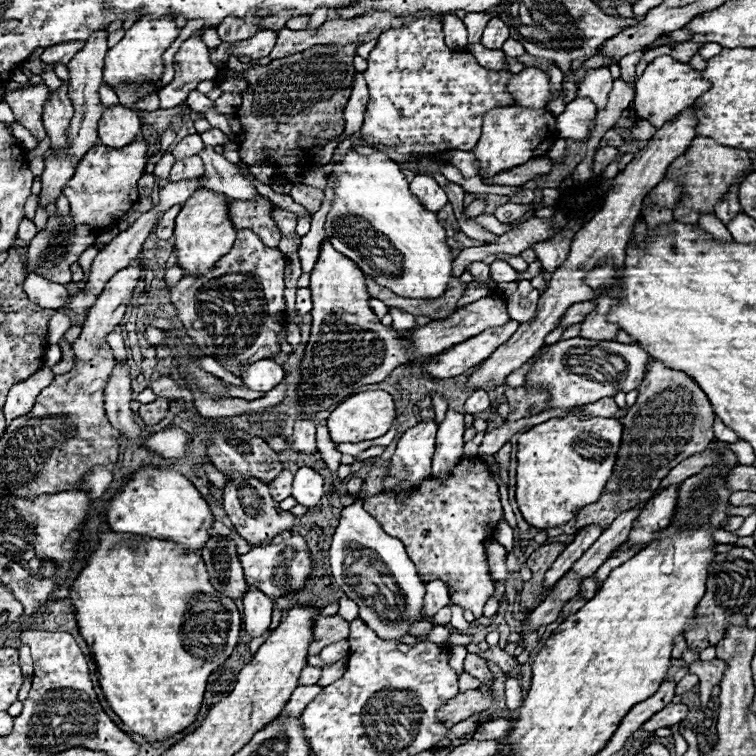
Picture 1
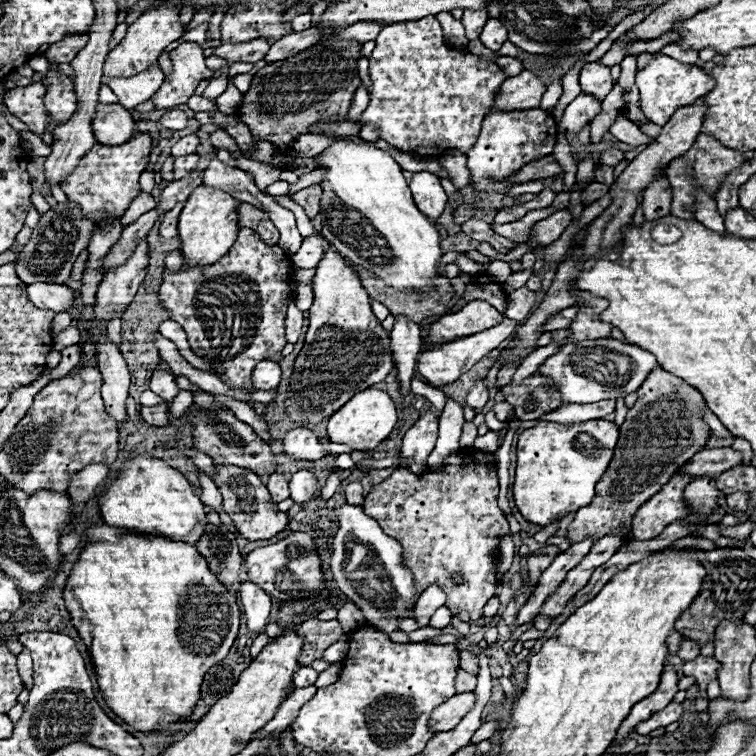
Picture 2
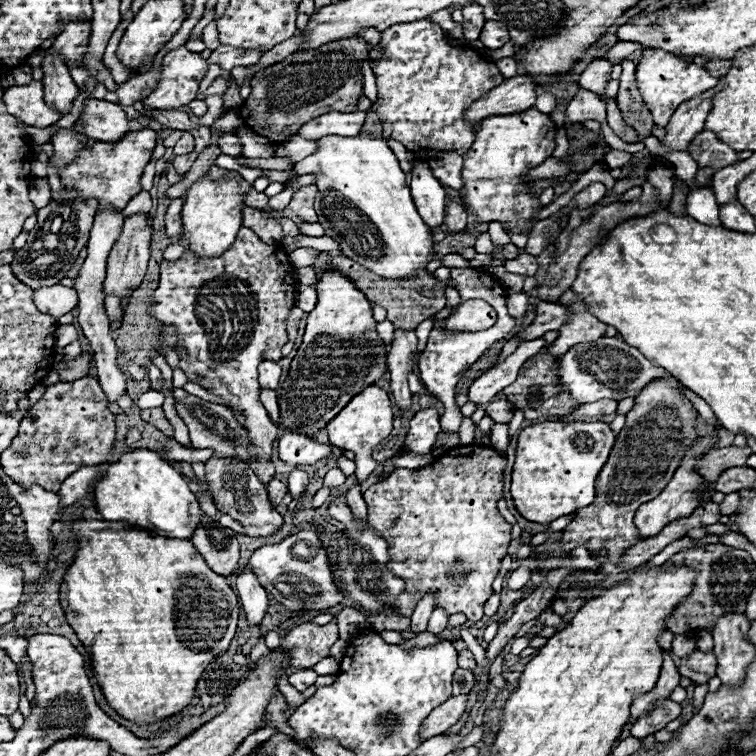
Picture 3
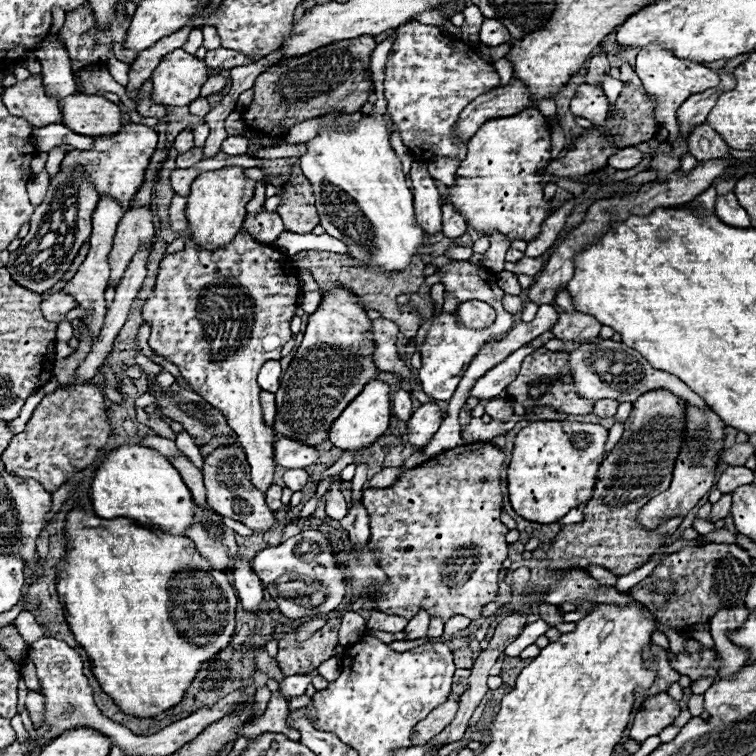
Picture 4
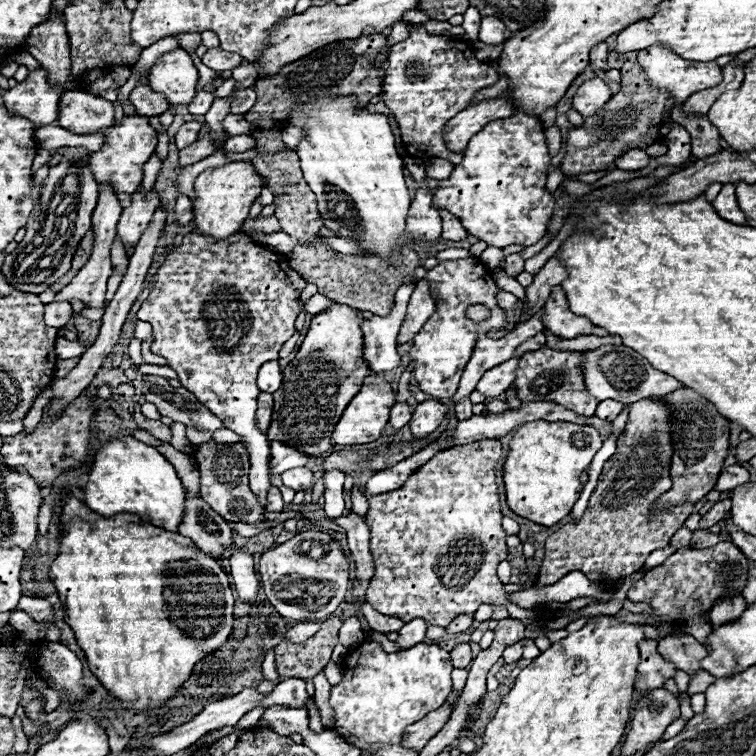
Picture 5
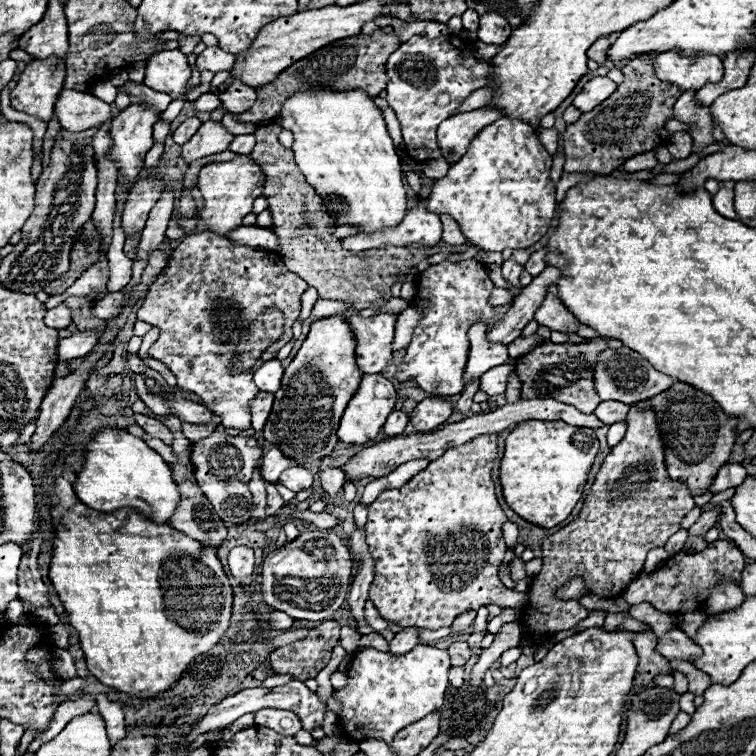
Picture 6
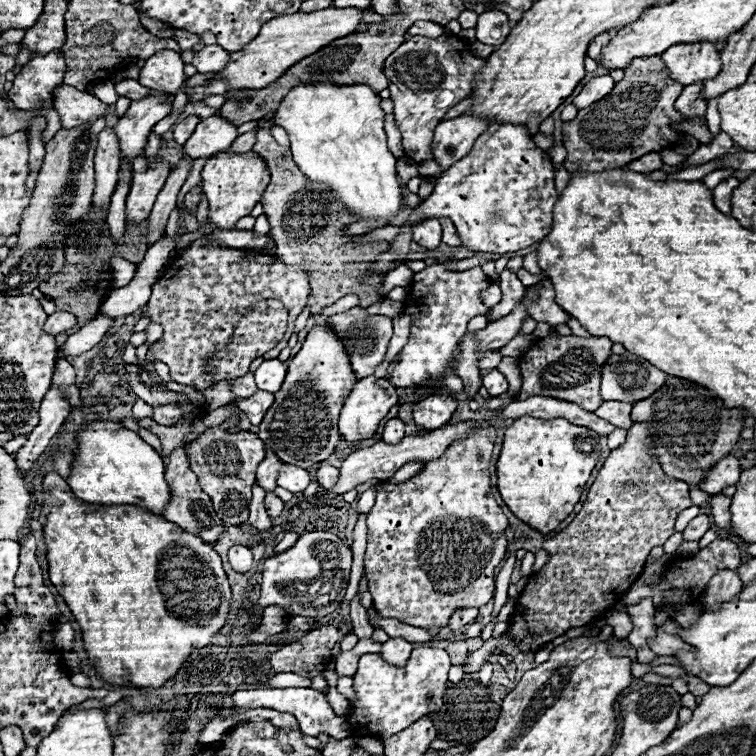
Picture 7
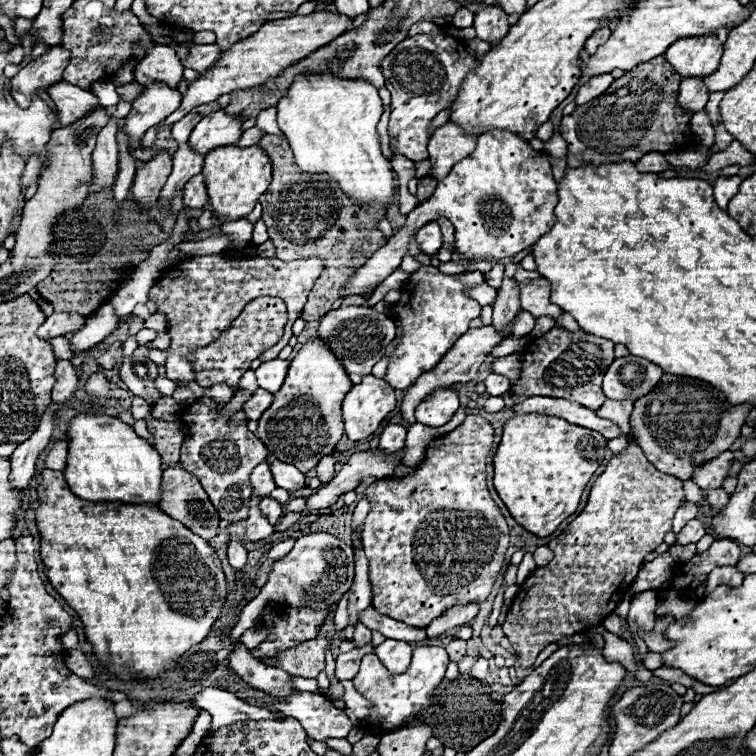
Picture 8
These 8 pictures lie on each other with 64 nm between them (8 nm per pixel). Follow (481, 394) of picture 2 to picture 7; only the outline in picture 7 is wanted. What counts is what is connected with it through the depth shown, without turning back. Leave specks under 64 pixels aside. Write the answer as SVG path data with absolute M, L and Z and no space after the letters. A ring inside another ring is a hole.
M492 370L488 376L484 376L482 384L490 392L490 396L500 396L500 394L508 392L508 380L498 370Z

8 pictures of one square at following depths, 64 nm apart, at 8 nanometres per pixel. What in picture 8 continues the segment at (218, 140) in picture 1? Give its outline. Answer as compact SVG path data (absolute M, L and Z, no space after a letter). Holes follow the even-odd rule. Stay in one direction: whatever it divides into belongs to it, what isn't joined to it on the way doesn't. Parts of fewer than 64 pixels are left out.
M252 126L252 128L244 130L242 138L238 140L238 146L242 146L242 148L248 148L248 146L254 146L254 144L258 144L258 142L262 140L262 134L266 134L266 132L264 132L264 130L260 130L260 128L256 128L256 126Z

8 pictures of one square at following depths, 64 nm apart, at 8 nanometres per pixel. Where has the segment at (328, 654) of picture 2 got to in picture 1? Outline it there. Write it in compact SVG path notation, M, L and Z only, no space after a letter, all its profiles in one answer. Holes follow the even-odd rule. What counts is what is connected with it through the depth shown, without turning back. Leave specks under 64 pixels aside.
M340 640L340 642L332 644L332 646L326 646L320 652L320 658L324 660L324 666L328 666L328 664L332 664L332 662L336 662L346 655L348 655L348 640Z

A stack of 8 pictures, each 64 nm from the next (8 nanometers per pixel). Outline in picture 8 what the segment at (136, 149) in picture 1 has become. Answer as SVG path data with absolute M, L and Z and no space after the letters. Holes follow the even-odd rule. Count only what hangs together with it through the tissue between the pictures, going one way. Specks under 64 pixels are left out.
M164 82L146 84L140 96L132 102L130 114L124 118L124 132L130 142L138 142L140 136L150 128L160 124L168 114L180 106L182 94L178 88L170 88Z

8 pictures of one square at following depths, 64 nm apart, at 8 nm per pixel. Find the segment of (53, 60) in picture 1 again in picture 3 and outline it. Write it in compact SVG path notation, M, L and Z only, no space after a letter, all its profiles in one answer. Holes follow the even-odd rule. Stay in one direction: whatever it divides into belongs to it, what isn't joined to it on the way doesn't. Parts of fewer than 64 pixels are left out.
M76 20L74 24L70 22L58 38L54 38L54 44L50 50L60 52L66 56L66 64L70 68L80 68L82 66L82 58L86 54L88 48L88 40L90 38L90 20L80 22Z

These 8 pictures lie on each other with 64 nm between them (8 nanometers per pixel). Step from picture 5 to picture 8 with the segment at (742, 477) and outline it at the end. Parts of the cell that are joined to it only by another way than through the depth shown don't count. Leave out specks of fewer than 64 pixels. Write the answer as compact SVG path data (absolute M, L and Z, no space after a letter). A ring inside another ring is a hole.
M724 452L700 466L694 468L694 474L692 474L692 480L702 488L702 490L712 490L712 488L722 488L722 482L724 478L728 476L728 470L732 466L732 452Z

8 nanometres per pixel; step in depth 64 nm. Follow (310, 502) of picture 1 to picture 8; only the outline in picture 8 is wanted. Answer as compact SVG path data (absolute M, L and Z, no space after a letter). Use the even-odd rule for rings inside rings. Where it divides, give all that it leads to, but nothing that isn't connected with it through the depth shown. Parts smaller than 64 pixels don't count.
M270 458L270 470L272 470L272 476L274 476L274 482L278 488L284 488L284 490L300 490L304 488L304 480L306 476L292 464L286 464L286 462L280 462L276 458Z

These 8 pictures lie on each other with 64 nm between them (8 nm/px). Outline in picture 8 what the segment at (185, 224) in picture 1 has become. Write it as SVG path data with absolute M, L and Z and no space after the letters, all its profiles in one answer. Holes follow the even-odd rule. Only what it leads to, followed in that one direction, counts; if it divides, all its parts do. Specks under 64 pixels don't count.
M228 144L214 148L212 152L206 154L202 172L206 174L206 186L210 204L214 206L214 216L222 222L234 222L244 218L268 188L272 178L272 164L268 154L264 154L264 150L258 144L248 148Z

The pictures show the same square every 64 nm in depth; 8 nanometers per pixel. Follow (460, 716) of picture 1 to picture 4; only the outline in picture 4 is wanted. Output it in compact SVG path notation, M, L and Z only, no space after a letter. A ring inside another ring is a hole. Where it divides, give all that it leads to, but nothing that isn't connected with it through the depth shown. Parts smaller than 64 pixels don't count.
M446 700L436 710L432 710L422 722L418 722L412 728L412 734L410 734L412 746L422 746L430 742L440 730L444 730L444 726L448 726L448 722L452 722L452 718L456 716L456 710L458 710L458 700Z

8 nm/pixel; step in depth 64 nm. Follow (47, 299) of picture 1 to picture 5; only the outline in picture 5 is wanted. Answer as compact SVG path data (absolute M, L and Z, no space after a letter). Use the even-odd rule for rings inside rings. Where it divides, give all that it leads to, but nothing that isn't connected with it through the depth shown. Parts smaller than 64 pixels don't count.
M50 302L46 304L46 314L44 314L44 322L48 326L54 328L62 328L70 322L72 318L72 306L70 302Z

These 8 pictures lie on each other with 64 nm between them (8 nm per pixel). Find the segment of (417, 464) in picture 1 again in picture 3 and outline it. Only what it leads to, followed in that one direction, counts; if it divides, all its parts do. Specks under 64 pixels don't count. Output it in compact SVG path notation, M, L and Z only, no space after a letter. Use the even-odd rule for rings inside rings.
M422 408L410 420L410 428L406 434L406 450L428 454L436 442L440 432L440 414L436 408Z

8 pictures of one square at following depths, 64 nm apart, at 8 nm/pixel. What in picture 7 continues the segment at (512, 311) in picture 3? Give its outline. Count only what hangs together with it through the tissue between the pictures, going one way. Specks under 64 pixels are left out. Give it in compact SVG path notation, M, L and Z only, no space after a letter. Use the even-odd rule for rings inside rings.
M492 284L490 288L482 290L480 300L482 300L482 304L486 304L488 308L492 308L496 302L500 302L500 288L498 288L498 284Z

